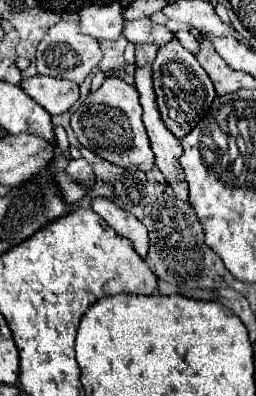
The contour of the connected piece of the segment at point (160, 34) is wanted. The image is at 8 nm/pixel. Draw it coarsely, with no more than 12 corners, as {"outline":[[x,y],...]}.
{"outline":[[132,22],[124,36],[128,42],[150,42],[164,46],[176,38],[172,30],[164,30],[152,22],[152,34],[134,34]]}

